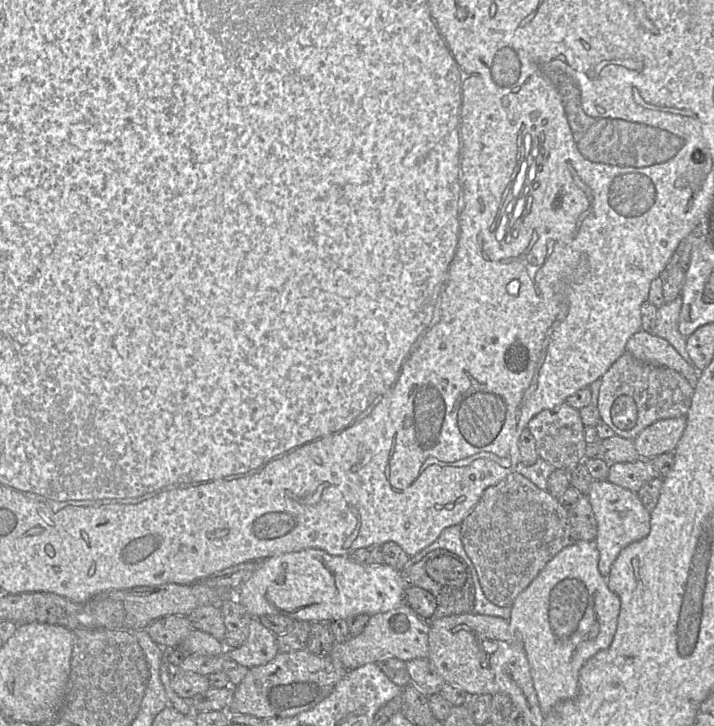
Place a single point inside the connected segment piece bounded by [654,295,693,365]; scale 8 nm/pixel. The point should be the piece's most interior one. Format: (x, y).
(667, 327)

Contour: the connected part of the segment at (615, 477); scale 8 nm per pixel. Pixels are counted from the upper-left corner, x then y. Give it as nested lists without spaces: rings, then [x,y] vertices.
[[[637,459],[633,462],[610,464],[607,479],[637,494],[641,486],[652,478],[654,474],[648,461]]]

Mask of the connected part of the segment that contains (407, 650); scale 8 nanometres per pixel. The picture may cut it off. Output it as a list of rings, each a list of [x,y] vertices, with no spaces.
[[[401,604],[388,612],[370,616],[359,635],[335,643],[330,655],[338,659],[348,671],[389,658],[397,658],[404,662],[417,658],[427,659],[429,629],[430,627],[421,622],[406,604]]]

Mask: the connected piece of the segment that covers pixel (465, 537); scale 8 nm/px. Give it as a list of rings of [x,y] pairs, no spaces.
[[[518,471],[486,488],[460,526],[464,550],[477,571],[483,593],[491,603],[500,607],[511,607],[515,598],[528,587],[545,565],[563,548],[576,542],[568,509],[547,490],[540,489]]]

